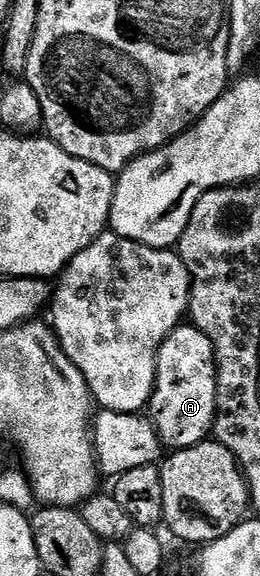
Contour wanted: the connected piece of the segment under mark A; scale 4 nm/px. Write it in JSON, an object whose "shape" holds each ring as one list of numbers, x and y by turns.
{"shape":[[176,327,162,341,156,358,156,384,146,408,161,444,172,451,181,451,205,442,212,435,216,420,216,350,198,328]]}

